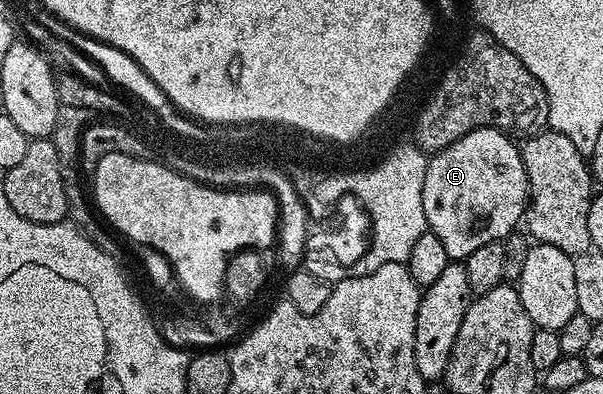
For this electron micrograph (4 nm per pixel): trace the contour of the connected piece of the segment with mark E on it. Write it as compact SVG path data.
M476 129L467 135L463 135L459 139L455 139L455 143L451 143L447 148L440 149L438 153L429 157L429 166L425 172L423 179L423 215L428 232L439 235L439 240L443 243L447 255L451 259L463 259L467 255L471 255L471 251L476 251L478 247L483 247L483 243L491 243L492 241L504 241L506 237L514 232L513 229L518 224L522 224L523 218L527 212L527 202L529 200L529 180L525 174L523 167L523 159L521 158L521 150L518 142L513 142L509 138L508 132L499 129Z

